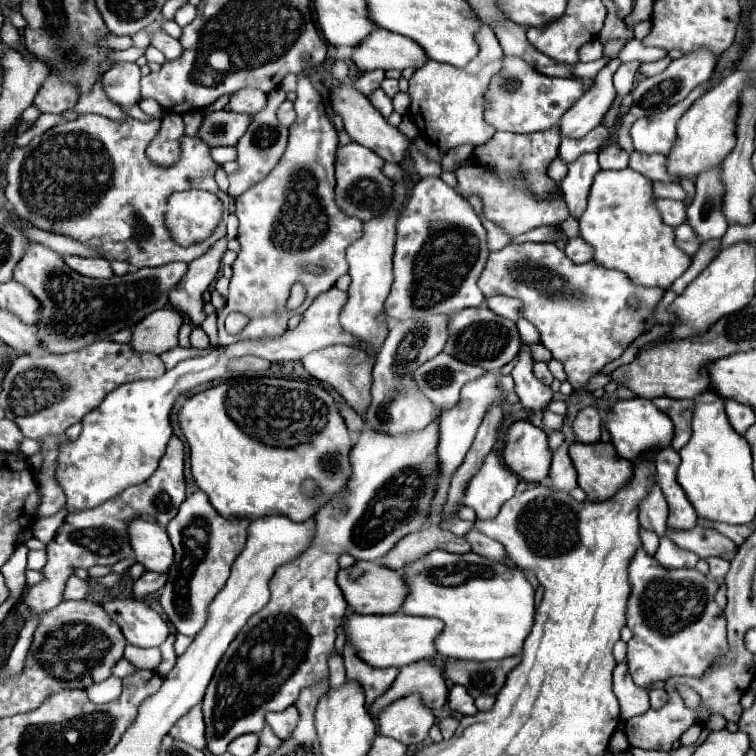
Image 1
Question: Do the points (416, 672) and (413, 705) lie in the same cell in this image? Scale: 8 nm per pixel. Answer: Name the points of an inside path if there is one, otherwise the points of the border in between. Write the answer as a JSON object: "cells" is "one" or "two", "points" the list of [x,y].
{"cells":"two","points":[[375,719],[387,705],[413,693],[420,693],[423,701],[426,701],[426,704],[430,705],[437,712]]}

